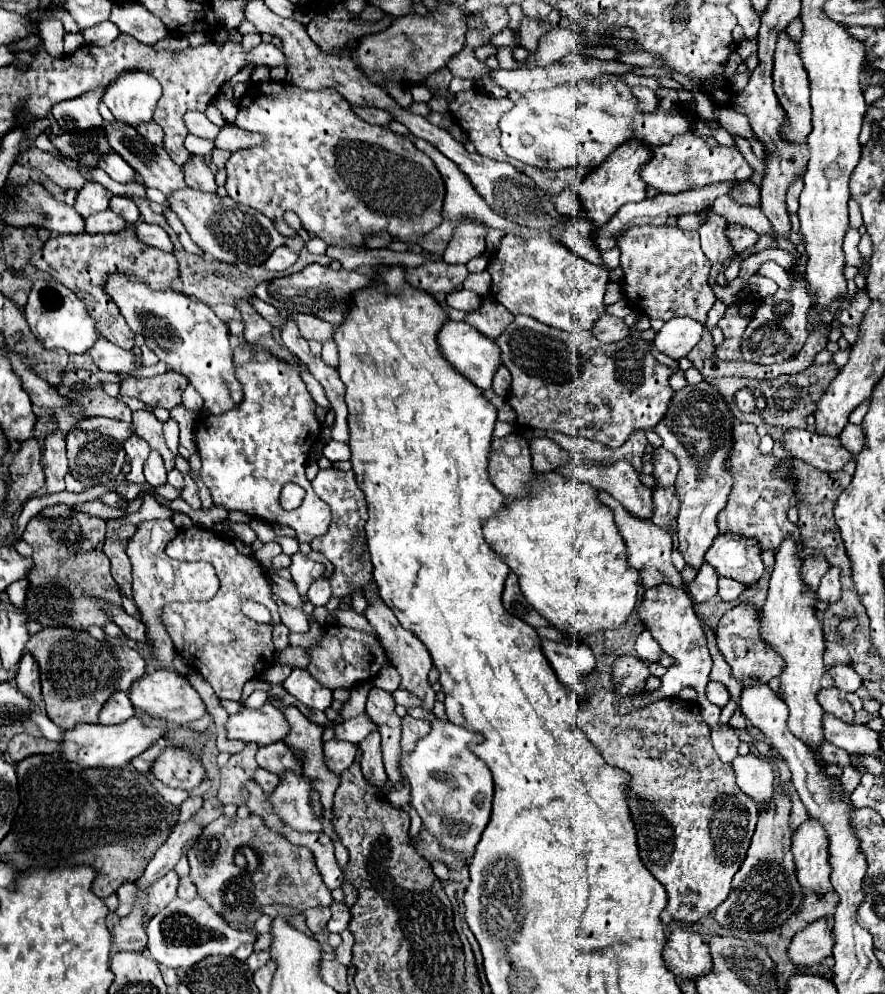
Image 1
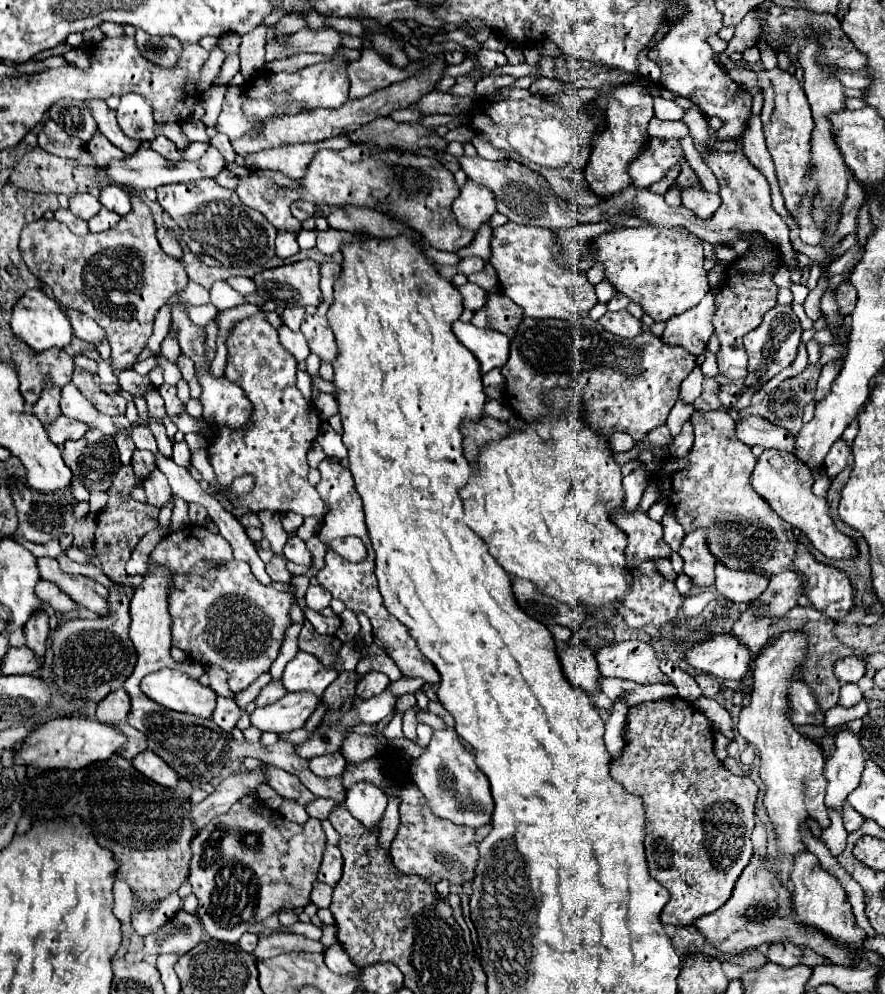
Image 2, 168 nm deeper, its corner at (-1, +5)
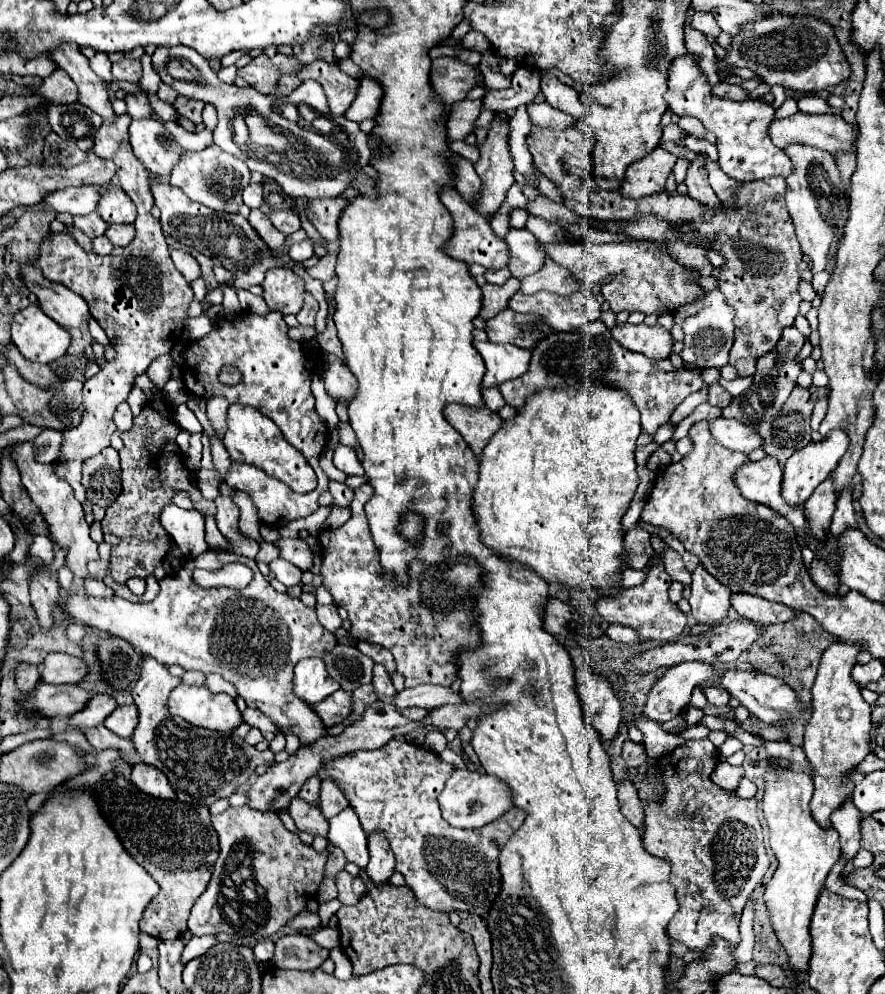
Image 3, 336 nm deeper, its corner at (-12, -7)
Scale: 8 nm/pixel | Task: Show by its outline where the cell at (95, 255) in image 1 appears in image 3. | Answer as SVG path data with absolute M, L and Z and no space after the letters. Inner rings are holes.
M124 144L124 148L120 148L120 152L116 152L114 164L116 164L116 176L118 176L120 188L132 198L132 202L136 204L136 208L140 212L140 216L134 222L136 224L136 238L132 240L132 244L128 244L126 248L114 248L114 252L110 256L100 256L100 254L94 254L94 252L92 254L84 252L66 232L62 232L62 234L52 234L50 232L44 238L44 242L40 246L40 256L38 256L38 266L42 268L44 278L48 278L52 282L60 282L66 288L80 294L82 298L86 298L86 302L90 306L90 314L100 322L106 336L110 338L110 344L116 350L116 358L112 362L106 362L96 376L92 376L90 380L84 382L86 414L84 414L82 422L76 428L70 428L70 430L62 432L64 440L62 440L62 446L60 446L60 456L54 462L56 476L62 476L62 480L66 480L74 488L76 500L80 500L80 502L86 502L86 492L84 492L84 486L80 484L84 460L100 454L104 448L110 446L110 436L116 432L116 426L114 426L114 420L112 420L112 414L114 414L116 406L128 398L130 388L134 384L134 376L144 374L154 358L170 352L172 346L180 340L180 334L184 330L186 312L188 312L188 306L194 298L190 284L184 280L184 276L180 276L180 272L172 264L172 258L170 258L168 244L166 244L166 238L162 234L160 222L150 214L150 210L154 206L154 196L150 192L150 182L148 182L150 172L144 168L144 164L140 164L140 160L136 160L130 144Z

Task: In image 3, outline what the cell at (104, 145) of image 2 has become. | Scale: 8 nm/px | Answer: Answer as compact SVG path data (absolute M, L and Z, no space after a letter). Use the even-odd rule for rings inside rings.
M128 114L116 116L116 120L104 120L100 130L94 136L94 152L100 158L114 158L118 146L128 142L128 124L132 118Z

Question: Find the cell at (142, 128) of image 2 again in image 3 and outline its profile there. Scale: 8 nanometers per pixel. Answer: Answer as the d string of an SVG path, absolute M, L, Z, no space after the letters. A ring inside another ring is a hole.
M132 120L130 144L146 170L156 176L170 176L172 168L180 162L180 144L156 120Z

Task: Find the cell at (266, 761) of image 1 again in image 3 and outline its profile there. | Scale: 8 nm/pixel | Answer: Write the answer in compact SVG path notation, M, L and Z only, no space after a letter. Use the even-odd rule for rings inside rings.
M294 798L288 806L288 814L294 818L300 832L308 832L308 834L314 834L314 836L318 834L318 836L326 838L328 820L320 814L320 810L316 806L310 806L302 798Z

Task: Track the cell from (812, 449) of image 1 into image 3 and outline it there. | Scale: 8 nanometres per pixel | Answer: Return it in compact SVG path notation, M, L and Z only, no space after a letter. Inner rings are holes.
M720 416L716 420L710 420L708 426L712 432L712 438L730 450L738 450L738 452L748 454L756 448L762 448L764 440L752 428L744 426L738 420Z

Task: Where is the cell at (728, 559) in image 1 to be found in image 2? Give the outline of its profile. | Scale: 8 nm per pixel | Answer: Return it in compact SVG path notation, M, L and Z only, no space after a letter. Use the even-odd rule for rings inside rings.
M723 564L715 566L717 576L717 592L733 602L751 602L755 600L769 584L767 576L761 576L757 572L745 572L745 570L731 570Z

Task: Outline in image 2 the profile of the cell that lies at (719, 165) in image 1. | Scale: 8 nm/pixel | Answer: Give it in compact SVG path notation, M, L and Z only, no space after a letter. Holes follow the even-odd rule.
M651 138L645 152L629 164L629 176L637 188L647 188L669 174L669 168L685 164L685 154L679 140Z

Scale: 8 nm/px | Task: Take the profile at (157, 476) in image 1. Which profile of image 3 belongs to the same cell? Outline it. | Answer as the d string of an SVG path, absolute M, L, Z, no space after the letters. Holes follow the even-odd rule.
M170 504L162 510L160 522L174 538L184 558L196 558L210 550L204 540L204 516L198 510L182 510Z

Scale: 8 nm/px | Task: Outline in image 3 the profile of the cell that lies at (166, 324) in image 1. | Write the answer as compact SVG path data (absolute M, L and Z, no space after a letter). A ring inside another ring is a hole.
M232 404L228 408L228 430L224 434L224 446L230 454L232 462L238 464L252 464L270 476L276 476L284 484L288 484L294 492L312 492L316 488L316 474L312 466L304 460L304 456L292 448L280 428L264 414L260 414L256 408Z

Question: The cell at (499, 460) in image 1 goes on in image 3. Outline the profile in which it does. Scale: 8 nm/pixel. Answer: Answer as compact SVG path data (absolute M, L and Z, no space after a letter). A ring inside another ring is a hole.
M450 404L444 408L444 416L464 436L476 456L480 456L488 440L502 428L502 418L484 406L464 408L462 404Z

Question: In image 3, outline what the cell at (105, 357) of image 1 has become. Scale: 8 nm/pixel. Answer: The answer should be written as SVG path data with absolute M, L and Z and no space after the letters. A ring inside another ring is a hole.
M22 264L20 278L24 280L24 284L28 284L30 292L36 294L44 314L56 320L60 326L78 328L80 324L88 322L90 312L86 300L66 286L46 280L36 264Z

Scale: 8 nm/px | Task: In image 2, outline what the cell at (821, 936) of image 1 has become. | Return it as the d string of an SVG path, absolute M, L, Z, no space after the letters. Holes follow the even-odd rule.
M783 940L781 944L771 944L767 950L767 958L779 966L795 966L801 962L803 958L803 950L799 946L795 946L789 940Z

